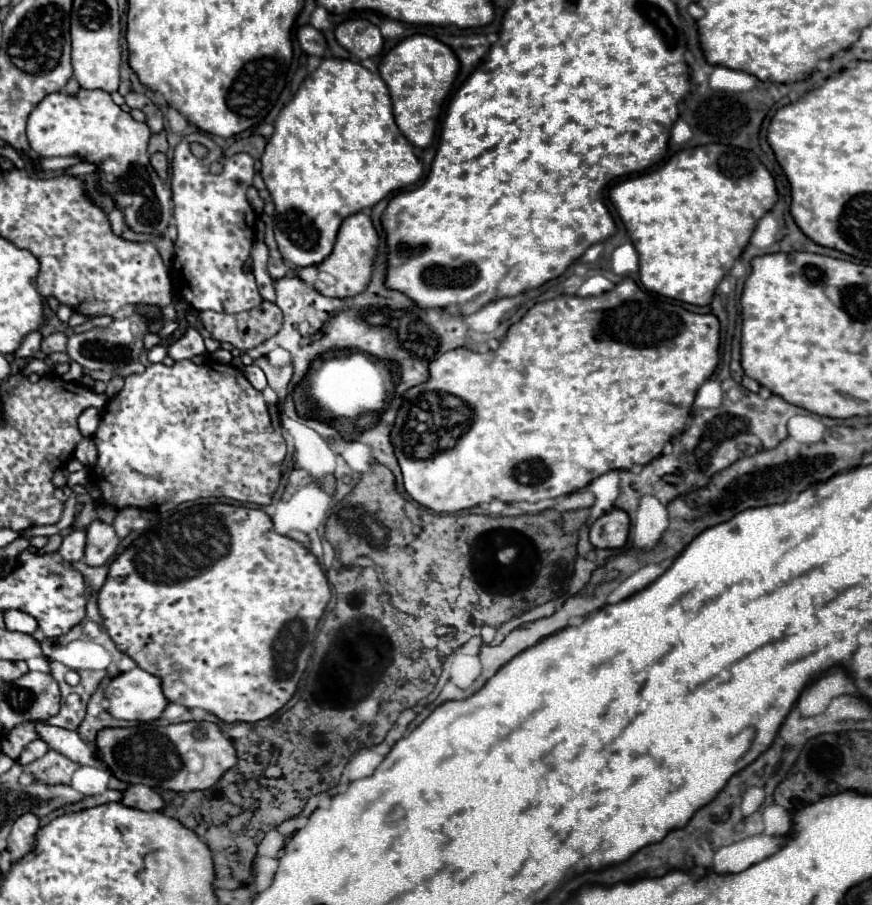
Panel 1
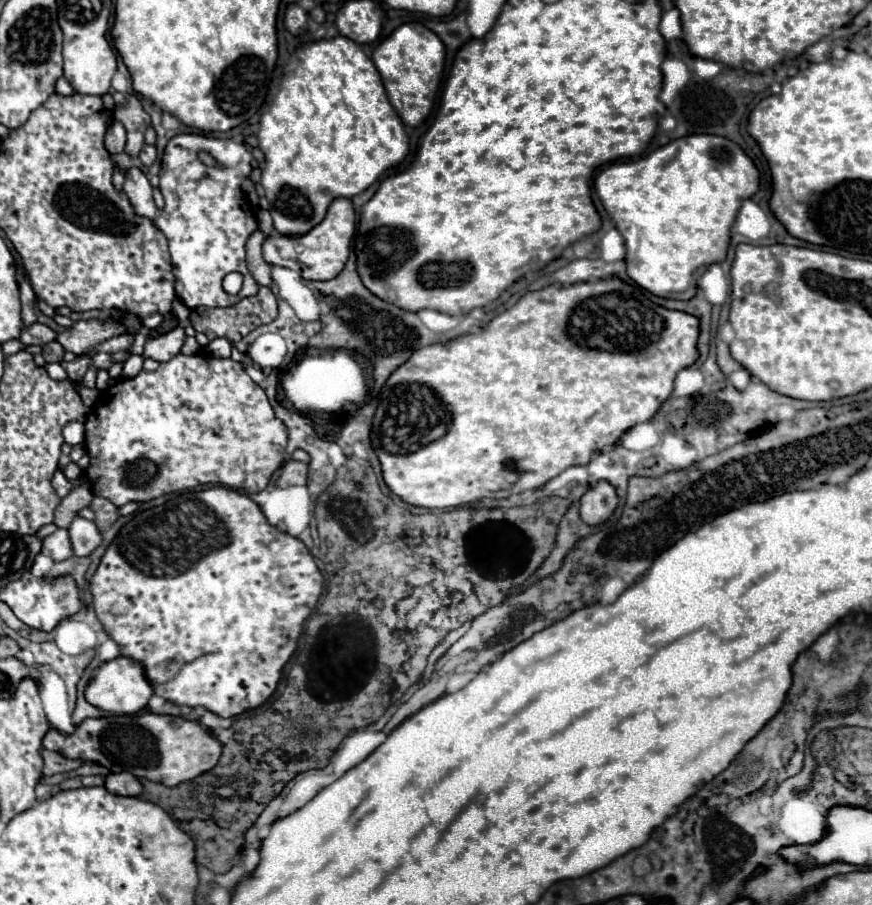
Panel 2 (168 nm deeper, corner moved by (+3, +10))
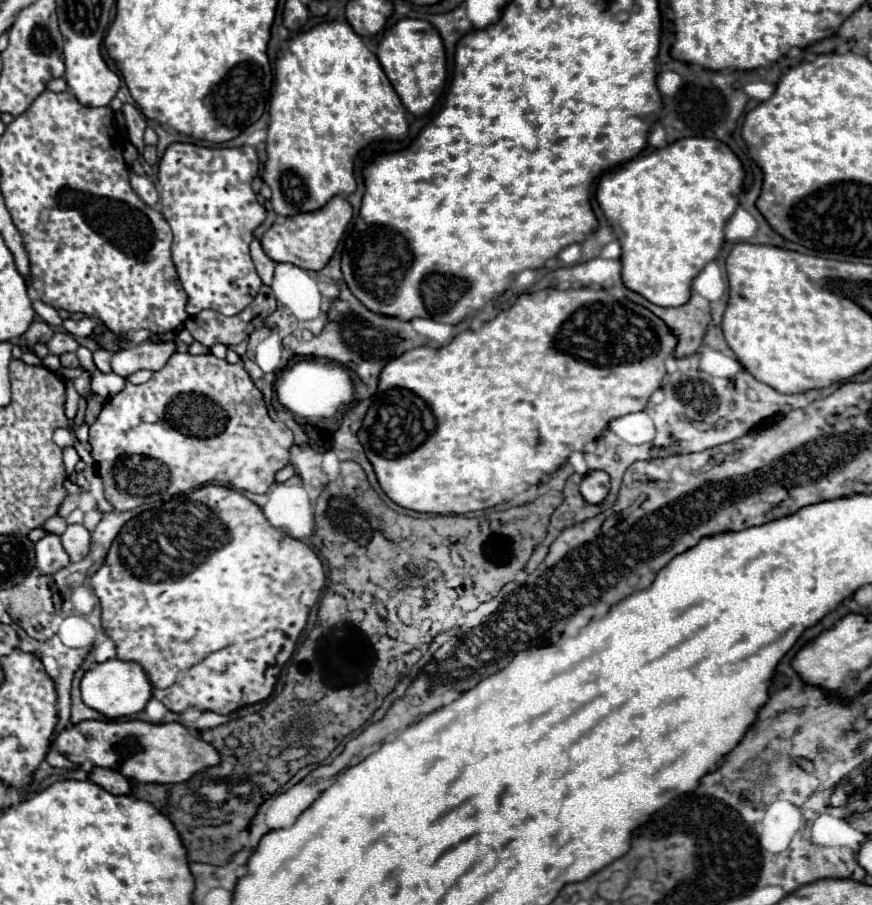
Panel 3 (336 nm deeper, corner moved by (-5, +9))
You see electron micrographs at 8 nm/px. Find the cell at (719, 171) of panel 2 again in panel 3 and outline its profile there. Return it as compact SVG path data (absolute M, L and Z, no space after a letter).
M681 138L665 148L655 149L655 152L651 154L639 155L638 157L629 160L623 168L619 168L617 172L607 172L605 176L601 176L599 184L597 184L597 192L595 192L595 198L601 206L601 210L605 212L605 218L607 222L611 224L619 244L621 244L621 278L623 278L623 284L631 290L631 292L637 292L641 294L643 298L647 298L649 302L657 304L657 306L681 306L683 302L687 302L687 294L691 294L691 280L703 270L703 266L711 260L717 258L721 246L723 246L723 228L727 224L727 220L731 218L731 214L735 212L737 208L737 196L741 194L741 186L743 186L743 166L739 162L739 158L729 150L727 144L719 142L719 140L713 140L713 138Z

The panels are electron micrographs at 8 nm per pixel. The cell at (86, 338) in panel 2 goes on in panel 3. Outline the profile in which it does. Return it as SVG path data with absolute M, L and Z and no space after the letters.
M55 332L53 338L47 342L49 354L55 354L55 356L61 356L65 352L75 352L77 346L79 344L75 342L75 338L71 334L67 334L67 332Z

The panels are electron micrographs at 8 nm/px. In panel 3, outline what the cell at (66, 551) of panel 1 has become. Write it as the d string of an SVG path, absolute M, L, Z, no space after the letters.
M47 534L45 538L41 538L35 544L35 568L41 574L51 576L57 570L65 568L67 564L69 564L69 558L67 558L67 552L63 550L63 546L59 542L59 536Z

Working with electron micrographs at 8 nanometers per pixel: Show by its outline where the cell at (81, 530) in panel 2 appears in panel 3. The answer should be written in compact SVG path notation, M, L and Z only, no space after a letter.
M73 524L73 526L67 526L67 530L61 534L61 544L69 554L69 560L79 562L89 554L91 534L83 524Z

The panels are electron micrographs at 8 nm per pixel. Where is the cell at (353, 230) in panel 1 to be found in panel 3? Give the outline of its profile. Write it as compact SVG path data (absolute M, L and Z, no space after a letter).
M335 196L331 198L325 206L321 206L319 210L313 212L299 212L295 216L287 216L287 218L279 218L261 238L261 246L265 250L265 254L275 260L275 262L289 262L295 264L303 270L321 270L329 258L333 256L339 240L345 234L345 228L349 224L353 216L353 208L351 204L343 198L343 196Z

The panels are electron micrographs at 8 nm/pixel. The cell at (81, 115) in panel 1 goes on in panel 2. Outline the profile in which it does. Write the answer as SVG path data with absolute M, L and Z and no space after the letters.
M133 167L125 173L123 191L129 197L137 215L147 217L147 219L157 217L157 205L153 201L153 187L141 169Z

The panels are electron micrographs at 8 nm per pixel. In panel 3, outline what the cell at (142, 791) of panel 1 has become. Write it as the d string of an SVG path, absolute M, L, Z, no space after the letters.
M93 768L89 772L89 780L93 784L99 784L101 788L105 788L109 794L129 794L129 782L127 778L123 778L117 770L109 770L109 768Z

